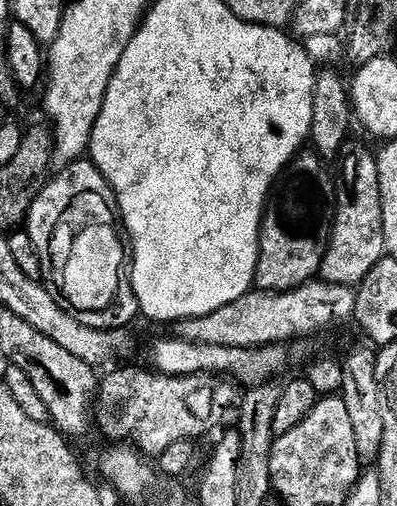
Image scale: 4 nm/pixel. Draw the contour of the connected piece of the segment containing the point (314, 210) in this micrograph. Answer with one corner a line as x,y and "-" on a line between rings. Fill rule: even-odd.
301,152
284,167
274,186
285,194
271,195
260,222
260,251
256,265
255,289
281,294
305,286
320,273
332,220
336,216
334,174
327,170
323,158
315,152

